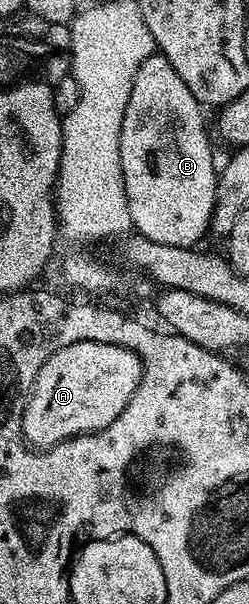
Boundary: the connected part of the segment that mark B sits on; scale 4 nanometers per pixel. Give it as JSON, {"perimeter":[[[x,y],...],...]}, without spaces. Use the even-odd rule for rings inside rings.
{"perimeter":[[[161,55],[149,57],[140,65],[140,71],[136,71],[136,79],[132,83],[132,95],[128,95],[128,107],[124,111],[124,123],[120,127],[120,167],[124,175],[124,191],[128,195],[128,211],[130,212],[131,226],[141,236],[152,239],[156,243],[165,245],[179,245],[185,249],[197,246],[198,240],[202,236],[207,236],[210,228],[210,220],[214,214],[214,204],[216,203],[216,187],[218,186],[219,170],[214,169],[214,149],[210,146],[210,137],[206,134],[206,121],[202,118],[203,106],[198,104],[196,95],[188,91],[184,79],[176,75],[176,67],[168,63],[168,59]]]}

